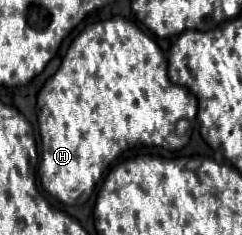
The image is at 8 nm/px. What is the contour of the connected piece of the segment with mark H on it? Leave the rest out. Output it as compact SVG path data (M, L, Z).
M113 17L113 19L107 19L107 21L99 21L99 23L91 23L87 25L69 45L57 73L53 77L49 77L45 81L45 85L41 87L39 95L37 95L37 107L39 107L39 115L37 115L37 121L39 121L39 133L41 133L41 165L39 165L39 179L41 179L41 185L43 189L53 195L55 199L59 199L61 203L67 203L67 205L81 205L85 203L91 193L95 191L97 183L101 181L103 173L107 171L107 167L111 165L111 161L115 161L123 151L127 149L135 149L135 147L165 147L169 151L175 151L179 147L183 147L187 141L189 141L189 135L183 135L179 137L175 133L175 125L179 119L187 119L187 121L193 121L195 115L197 115L197 99L193 97L193 93L189 93L189 89L185 87L179 87L179 85L173 85L169 81L169 75L167 75L167 61L159 49L159 45L147 35L143 33L135 23L123 19L123 17Z

